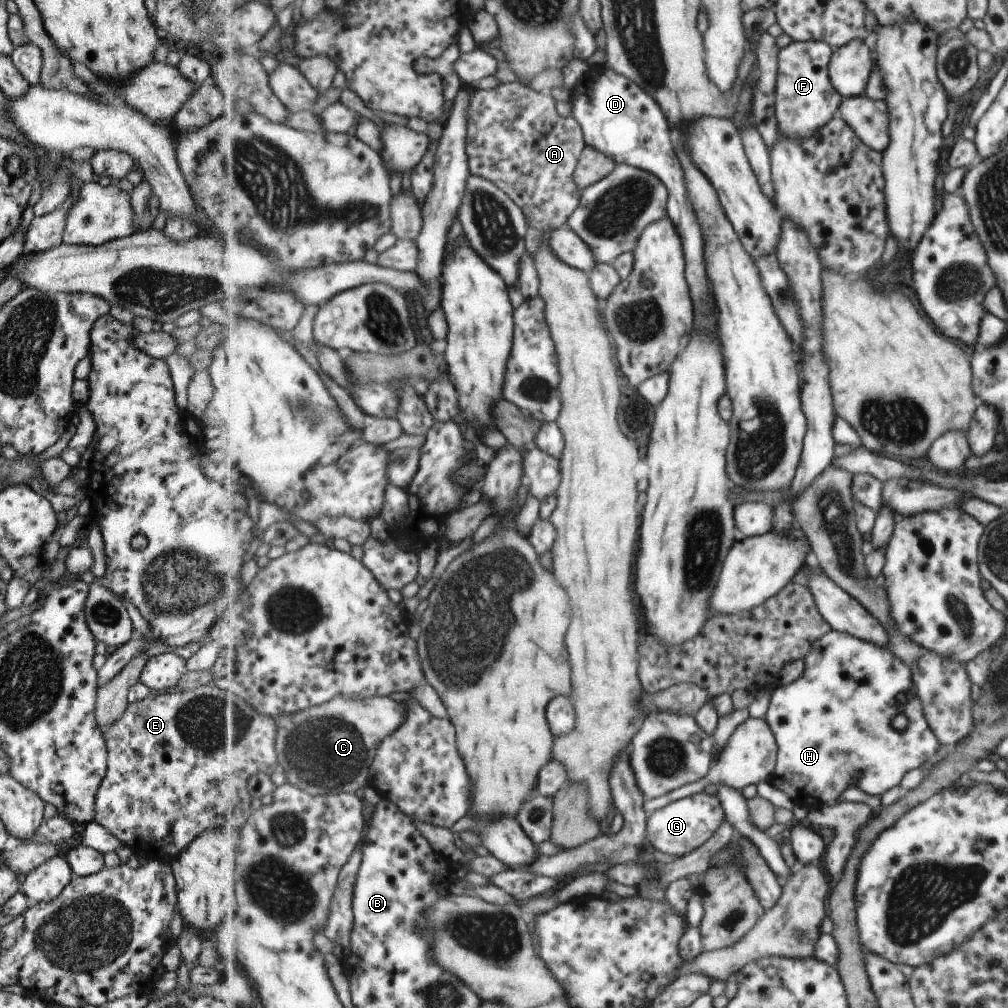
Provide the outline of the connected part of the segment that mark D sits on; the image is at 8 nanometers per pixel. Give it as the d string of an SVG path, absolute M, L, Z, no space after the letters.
M605 65L603 74L591 84L581 85L579 96L572 104L572 115L580 121L588 145L612 157L617 163L625 163L651 172L657 176L669 192L668 218L673 220L685 248L688 262L686 277L692 292L695 308L695 329L699 332L717 332L720 312L711 288L709 288L708 271L705 262L705 238L701 222L697 218L693 200L689 196L689 184L681 160L677 158L671 133L671 122L665 116L663 106L643 90L637 82L615 72Z

